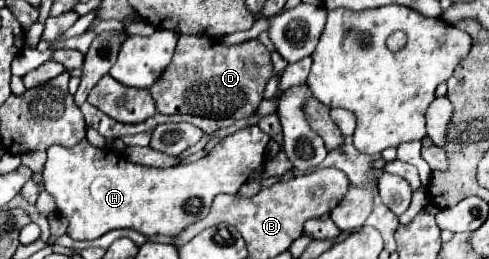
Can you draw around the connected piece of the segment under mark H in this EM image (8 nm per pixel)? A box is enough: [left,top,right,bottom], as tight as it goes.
[42,126,270,240]

